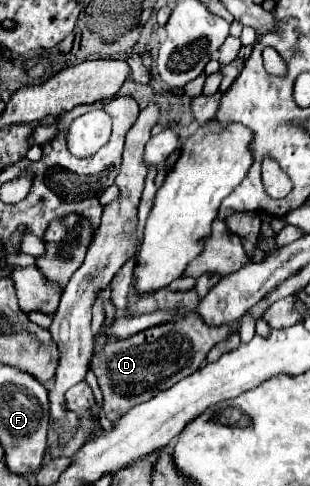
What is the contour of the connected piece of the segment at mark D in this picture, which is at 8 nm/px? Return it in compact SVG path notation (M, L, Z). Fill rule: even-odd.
M163 288L163 290L157 292L157 296L155 294L141 296L135 304L127 306L125 312L131 312L131 316L135 316L133 312L163 310L163 312L175 312L175 318L169 320L167 324L159 324L157 328L147 328L147 332L137 332L135 336L129 336L127 340L109 340L105 344L105 348L91 358L91 370L95 372L99 388L103 392L103 412L105 412L105 416L107 416L109 422L115 424L115 420L119 420L119 414L127 412L127 408L133 408L135 404L147 402L149 398L153 398L161 390L167 390L167 388L175 386L179 380L183 380L189 374L197 372L197 368L203 364L207 352L217 342L223 342L231 332L239 330L241 320L233 320L231 324L223 324L223 326L215 326L215 328L207 326L205 320L193 310L197 304L199 304L199 296L195 294L195 290L189 290L189 292L171 292L171 290Z

